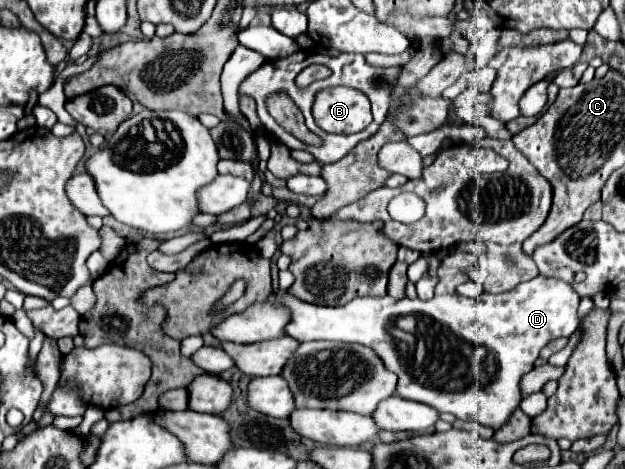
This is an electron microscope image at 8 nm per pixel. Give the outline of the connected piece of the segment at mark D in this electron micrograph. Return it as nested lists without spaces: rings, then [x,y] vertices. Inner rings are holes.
[[[541,274],[505,294],[483,294],[479,300],[459,294],[435,296],[427,302],[419,298],[403,298],[399,302],[391,296],[365,296],[345,306],[327,308],[303,302],[291,294],[281,294],[275,304],[285,306],[291,314],[285,330],[291,338],[299,342],[333,340],[369,346],[379,354],[387,370],[397,374],[397,396],[423,402],[437,412],[451,412],[461,420],[477,420],[495,430],[519,406],[519,380],[533,370],[539,350],[555,338],[569,338],[581,322],[577,316],[579,294],[575,294],[571,284]],[[407,314],[429,318],[429,336],[423,342],[425,354],[419,354],[417,348],[409,350],[409,346],[391,334],[389,326]]]

